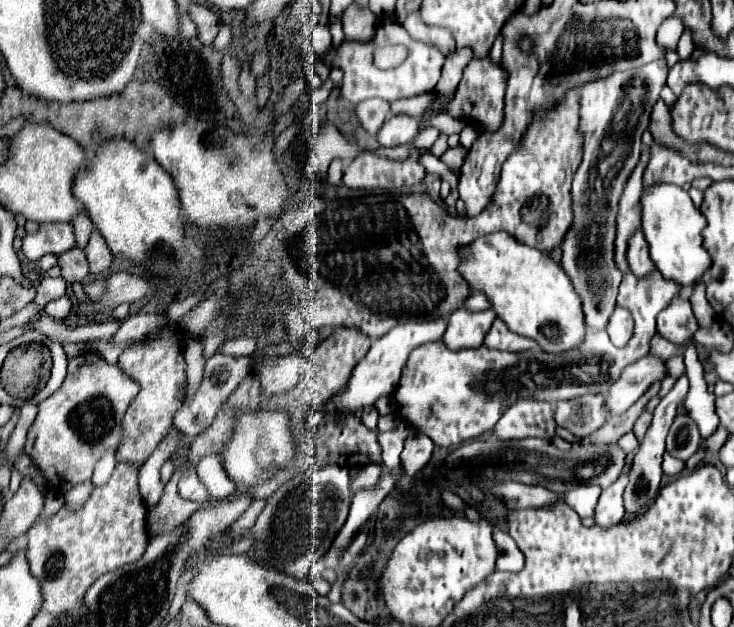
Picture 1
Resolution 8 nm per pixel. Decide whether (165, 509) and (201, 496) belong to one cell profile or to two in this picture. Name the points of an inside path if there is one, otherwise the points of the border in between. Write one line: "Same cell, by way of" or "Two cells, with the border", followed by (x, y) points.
Two cells, with the border (182, 459), (184, 463), (188, 466), (188, 470), (186, 471), (186, 474), (181, 478), (181, 481), (178, 483), (179, 494), (184, 499), (205, 504)

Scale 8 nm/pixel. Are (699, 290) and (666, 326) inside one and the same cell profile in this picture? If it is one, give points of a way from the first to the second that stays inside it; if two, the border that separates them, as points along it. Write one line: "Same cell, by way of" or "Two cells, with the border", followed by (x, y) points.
Two cells, with the border (689, 294), (689, 300), (692, 304), (693, 314), (695, 315), (695, 318), (697, 319), (697, 324), (700, 327)

